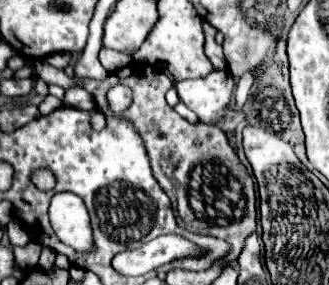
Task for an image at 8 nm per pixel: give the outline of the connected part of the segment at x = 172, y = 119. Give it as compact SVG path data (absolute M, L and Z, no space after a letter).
M132 62L122 70L108 74L108 78L104 78L102 82L82 82L82 86L94 96L100 108L106 106L106 90L116 84L124 84L134 92L134 102L128 108L126 116L144 140L152 162L152 172L162 190L172 200L178 226L196 234L210 234L232 244L232 252L228 254L226 264L236 268L234 262L240 256L248 234L256 232L256 188L252 174L228 144L226 134L218 126L208 126L202 122L190 124L188 120L178 116L164 98L164 94L174 84L164 74L164 70L156 66Z

